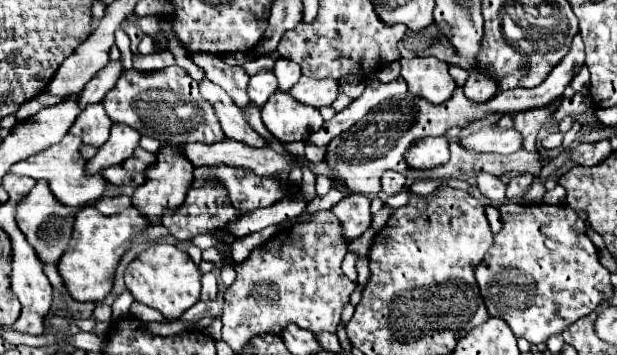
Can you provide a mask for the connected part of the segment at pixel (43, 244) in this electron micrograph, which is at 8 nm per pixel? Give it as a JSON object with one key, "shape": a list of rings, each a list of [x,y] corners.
{"shape":[[[38,180],[36,186],[30,190],[30,194],[20,202],[18,206],[18,214],[16,214],[16,222],[18,228],[24,232],[28,244],[36,250],[38,258],[44,264],[52,264],[58,266],[62,254],[68,248],[68,242],[72,238],[72,228],[74,228],[74,208],[62,204],[58,198],[54,198],[50,186],[46,180]]]}

